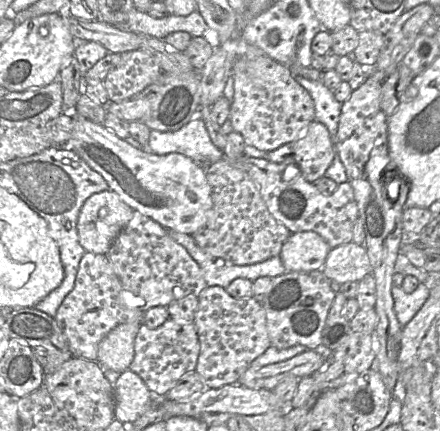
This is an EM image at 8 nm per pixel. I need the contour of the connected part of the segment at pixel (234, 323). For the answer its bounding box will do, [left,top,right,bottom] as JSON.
[194,286,271,389]

